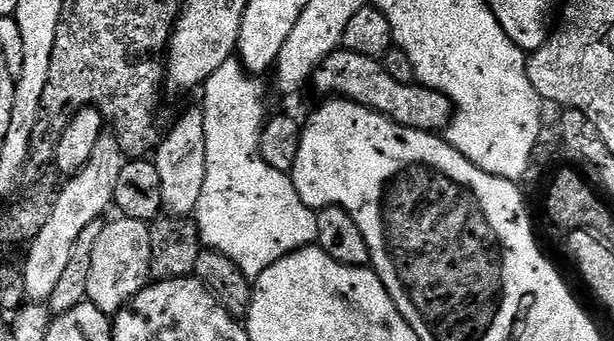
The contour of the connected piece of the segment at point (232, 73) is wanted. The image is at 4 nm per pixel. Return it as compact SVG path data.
M233 59L222 63L222 67L218 67L218 71L214 71L214 75L210 75L210 79L205 81L202 86L202 94L204 93L202 108L204 111L204 122L206 123L206 183L202 183L202 195L198 199L194 214L196 226L200 228L201 242L207 248L213 249L215 253L221 253L226 259L230 259L240 269L242 275L249 279L260 277L262 271L266 271L266 267L278 263L278 259L282 259L299 249L315 246L318 239L317 210L306 207L306 203L302 203L302 199L298 195L298 191L294 187L289 174L282 171L274 171L274 167L270 167L270 163L266 163L266 159L262 159L260 136L264 130L266 112L264 113L264 85L260 81L263 80L259 76L250 75L248 70L240 64L239 60Z

